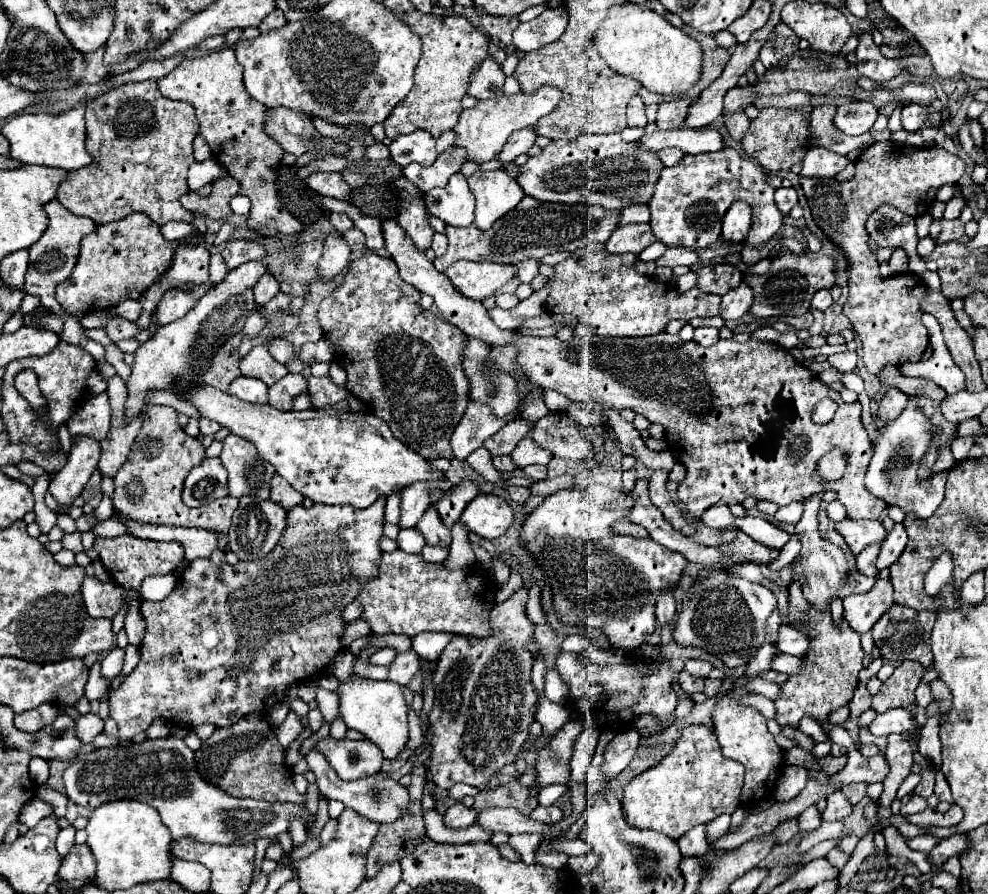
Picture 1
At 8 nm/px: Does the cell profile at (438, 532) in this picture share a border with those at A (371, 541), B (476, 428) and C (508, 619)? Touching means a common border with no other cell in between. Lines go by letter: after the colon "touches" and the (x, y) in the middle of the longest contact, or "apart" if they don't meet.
A: apart
B: apart
C: apart

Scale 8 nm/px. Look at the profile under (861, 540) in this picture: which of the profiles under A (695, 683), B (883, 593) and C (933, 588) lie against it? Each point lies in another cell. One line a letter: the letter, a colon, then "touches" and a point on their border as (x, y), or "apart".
A: apart
B: apart
C: apart

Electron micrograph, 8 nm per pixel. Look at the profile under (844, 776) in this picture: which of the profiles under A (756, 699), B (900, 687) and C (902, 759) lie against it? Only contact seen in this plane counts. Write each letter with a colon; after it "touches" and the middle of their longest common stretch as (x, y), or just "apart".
A: apart
B: apart
C: touches (889, 767)

